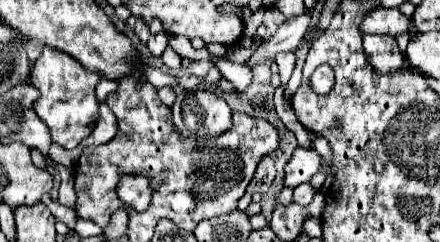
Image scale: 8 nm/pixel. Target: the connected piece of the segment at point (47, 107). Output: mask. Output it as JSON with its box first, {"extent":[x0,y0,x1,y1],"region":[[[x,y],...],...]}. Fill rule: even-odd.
{"extent":[31,48,101,148],"region":[[[45,48],[41,58],[33,64],[31,84],[41,92],[41,98],[33,106],[37,116],[45,120],[45,124],[51,128],[53,142],[75,148],[83,138],[93,132],[97,116],[99,116],[99,104],[95,98],[95,86],[101,80],[97,72],[89,72],[87,68],[81,68],[77,60],[65,56],[65,52],[57,52],[51,48]]]}

